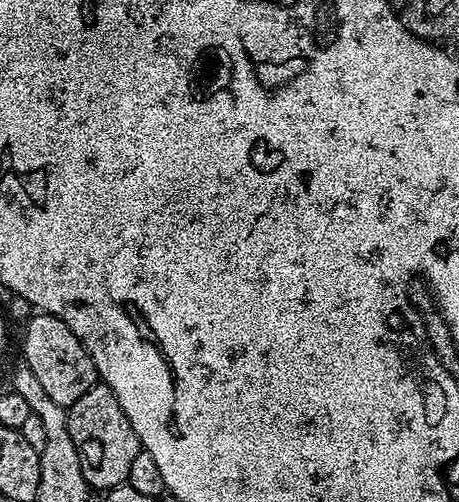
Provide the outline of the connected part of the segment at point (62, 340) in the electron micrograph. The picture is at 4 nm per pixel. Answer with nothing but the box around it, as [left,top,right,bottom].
[22,311,99,407]

